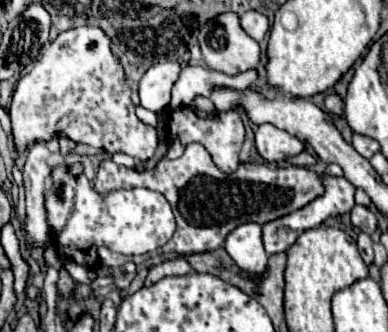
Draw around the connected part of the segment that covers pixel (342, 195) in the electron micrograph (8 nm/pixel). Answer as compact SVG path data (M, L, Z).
M322 175L322 183L324 183L324 195L316 197L312 203L308 203L300 211L294 211L290 215L280 217L280 219L276 219L272 223L266 223L262 227L264 247L266 247L268 255L288 251L288 247L298 239L300 233L304 233L308 229L314 229L314 227L320 227L328 217L350 213L350 209L354 207L354 191L356 191L356 187L346 177L332 177L332 175Z

